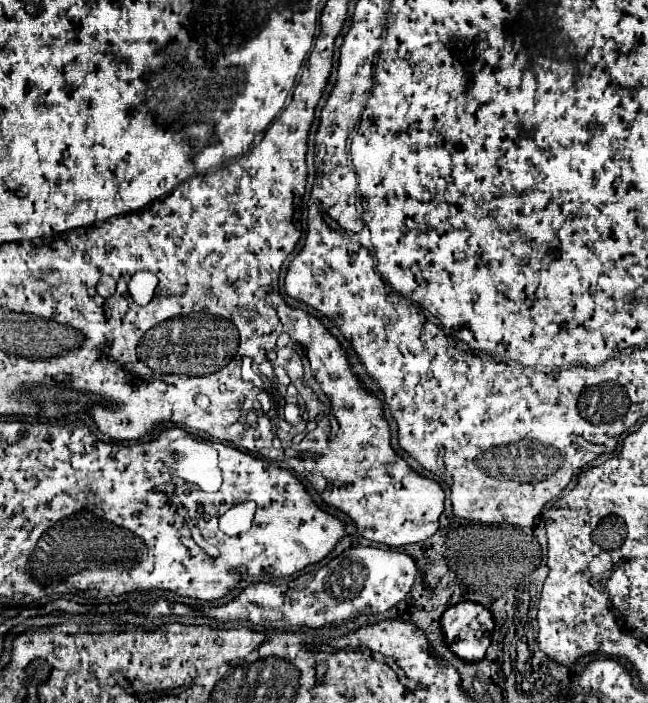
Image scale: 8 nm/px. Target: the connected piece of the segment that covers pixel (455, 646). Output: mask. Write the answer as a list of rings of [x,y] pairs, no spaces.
[[[476,602],[450,606],[440,620],[446,646],[464,662],[480,662],[490,646],[494,618]]]

